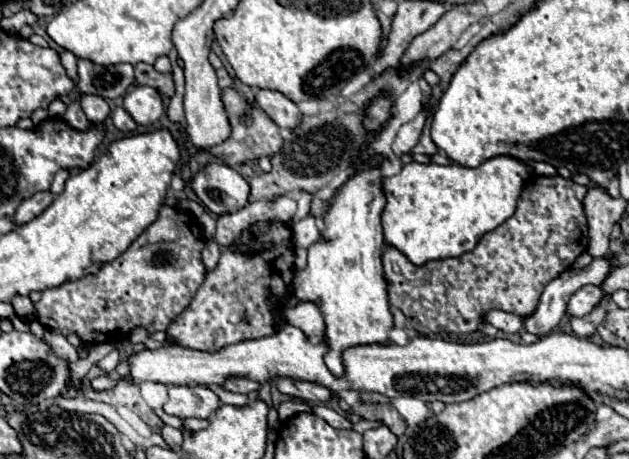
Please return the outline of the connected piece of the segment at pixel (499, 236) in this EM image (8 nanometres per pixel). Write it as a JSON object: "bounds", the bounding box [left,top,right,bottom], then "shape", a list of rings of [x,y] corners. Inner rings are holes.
{"bounds":[382,175,588,335],"shape":[[[560,175],[530,179],[522,189],[516,213],[500,227],[486,233],[472,251],[460,257],[428,261],[420,267],[414,267],[414,263],[410,263],[404,253],[400,253],[392,245],[386,245],[382,253],[382,263],[390,305],[400,309],[406,315],[408,325],[414,327],[420,335],[436,335],[442,331],[444,333],[480,331],[486,327],[484,315],[492,309],[502,309],[516,315],[532,315],[548,281],[556,279],[564,269],[570,269],[576,257],[584,253],[588,247],[588,221],[582,207],[586,191],[588,191],[586,187]]]}

